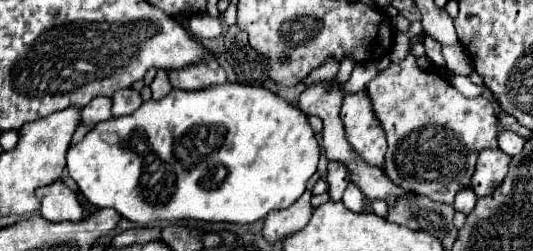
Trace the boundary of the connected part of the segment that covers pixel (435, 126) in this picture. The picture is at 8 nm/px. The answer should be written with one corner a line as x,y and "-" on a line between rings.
407,55
399,65
389,65
367,85
367,93
373,101
375,115
383,123
387,133
387,153
383,173
409,193
427,195
433,201
453,203
457,191
467,189
471,175
475,173
475,161
479,151
497,149
497,117
491,101
485,97
463,97
451,83
435,71
425,71
417,65
415,55

